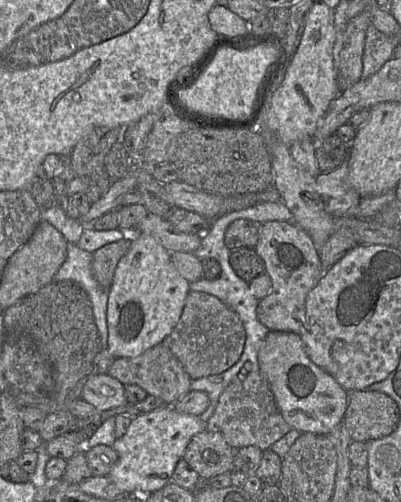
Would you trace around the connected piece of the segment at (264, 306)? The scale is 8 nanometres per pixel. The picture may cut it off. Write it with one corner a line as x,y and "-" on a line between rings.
267,221
262,223
256,253
265,265
271,279
269,294
259,300
257,318
270,331
292,332
299,335
305,317
308,293
324,277
325,272
310,235
293,221

